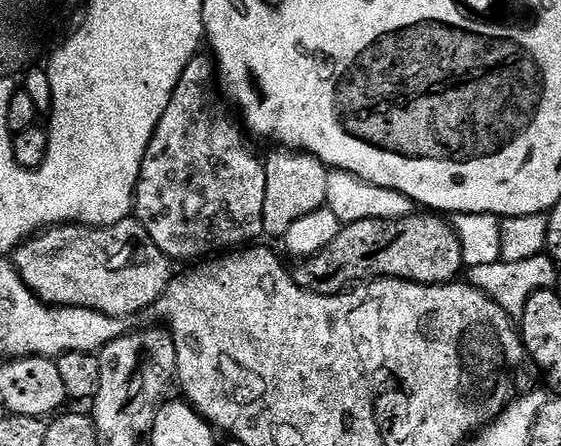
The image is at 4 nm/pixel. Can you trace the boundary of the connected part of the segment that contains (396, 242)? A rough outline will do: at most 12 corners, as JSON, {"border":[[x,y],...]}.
{"border":[[432,212],[349,222],[297,261],[303,290],[400,278],[445,286],[465,265]]}

